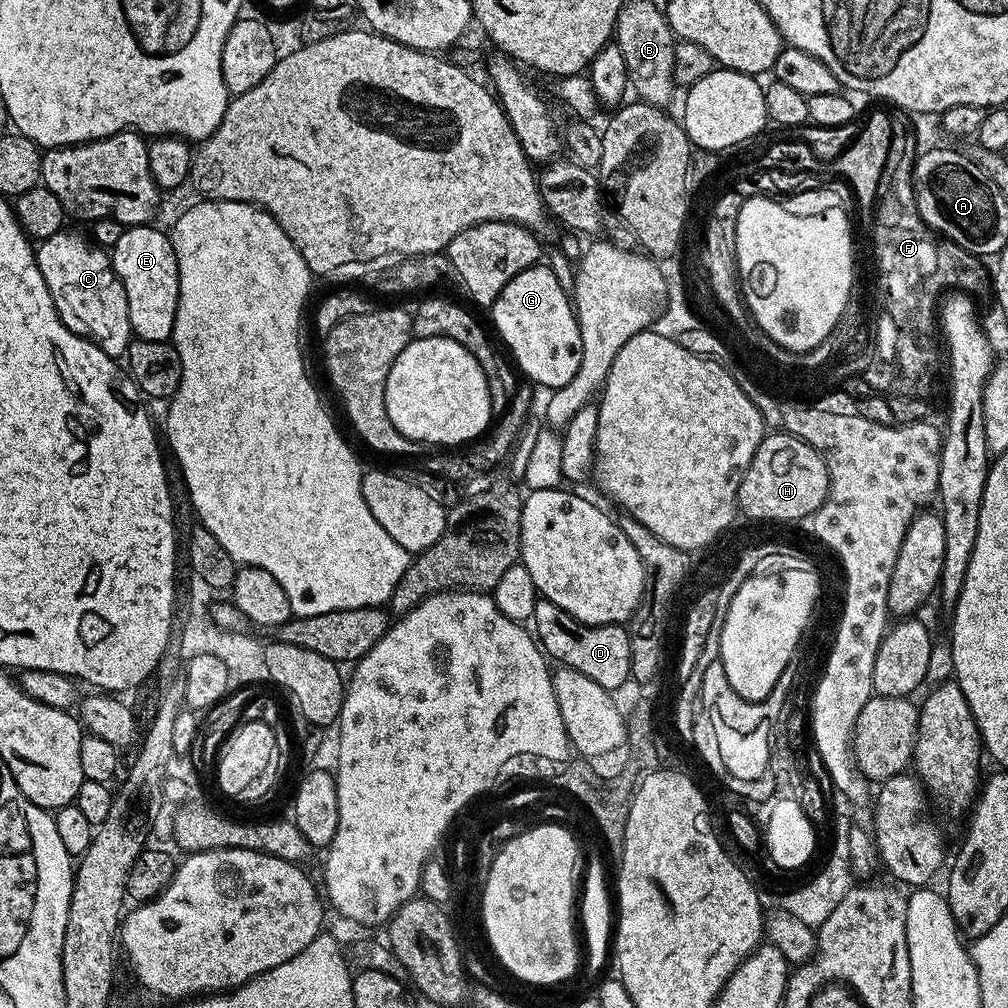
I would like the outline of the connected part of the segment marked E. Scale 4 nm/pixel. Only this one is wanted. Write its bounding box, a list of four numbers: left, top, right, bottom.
[110,224,180,342]

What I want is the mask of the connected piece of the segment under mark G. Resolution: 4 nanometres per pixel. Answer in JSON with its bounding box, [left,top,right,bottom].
[492,266,580,390]

